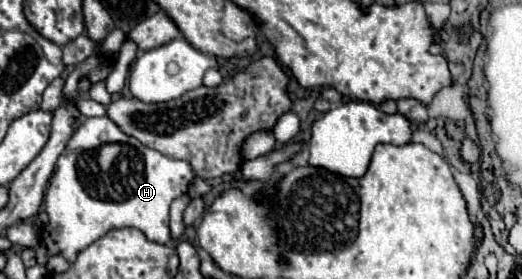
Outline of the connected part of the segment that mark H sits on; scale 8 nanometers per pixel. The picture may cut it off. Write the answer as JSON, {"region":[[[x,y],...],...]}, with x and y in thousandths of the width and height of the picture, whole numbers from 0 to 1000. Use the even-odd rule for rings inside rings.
{"region":[[[209,419],[159,427],[151,441],[151,455],[144,462],[140,491],[132,498],[128,534],[117,548],[117,563],[109,577],[109,606],[105,606],[98,649],[94,649],[94,677],[90,677],[90,706],[86,706],[86,756],[94,771],[94,799],[79,828],[79,864],[90,885],[90,914],[94,921],[117,914],[132,943],[140,943],[148,928],[148,914],[159,892],[167,892],[174,871],[182,871],[186,857],[193,857],[209,828],[236,821],[236,814],[270,821],[285,864],[312,871],[312,878],[328,871],[324,735],[328,735],[331,713],[358,692],[370,642],[374,642],[374,620],[370,620],[370,606],[358,577],[324,570],[324,563],[308,556],[305,541],[278,527],[259,491],[236,477]],[[201,513],[232,513],[236,534],[232,534],[232,548],[228,548],[228,563],[216,591],[216,627],[213,634],[182,634],[182,606],[178,606],[182,599],[182,541]],[[220,649],[232,663],[228,685],[216,663]]]}

